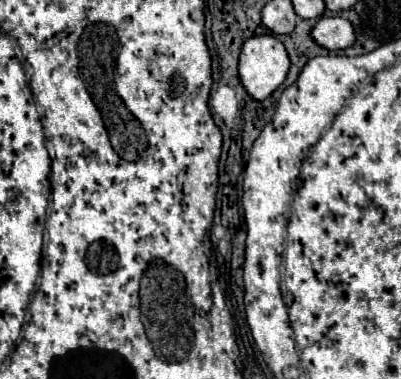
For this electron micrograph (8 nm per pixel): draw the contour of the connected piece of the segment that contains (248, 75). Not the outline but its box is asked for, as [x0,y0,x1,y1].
[238,36,288,100]

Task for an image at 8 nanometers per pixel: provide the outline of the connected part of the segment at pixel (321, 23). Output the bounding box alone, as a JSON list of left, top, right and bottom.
[312,16,354,50]

